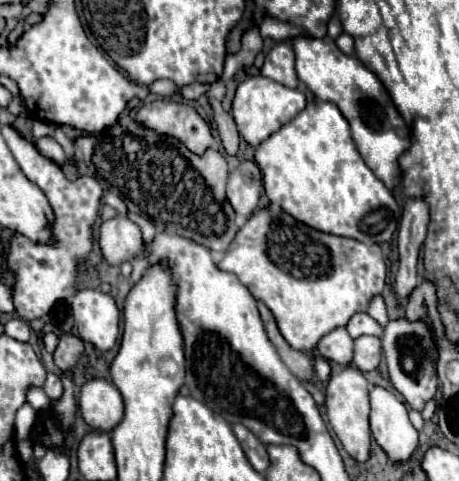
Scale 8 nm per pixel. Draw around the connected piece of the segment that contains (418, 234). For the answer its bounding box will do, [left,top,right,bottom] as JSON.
[396,199,428,307]

